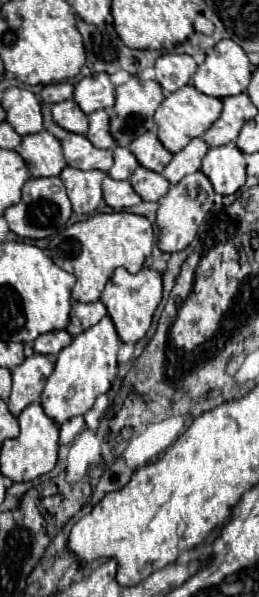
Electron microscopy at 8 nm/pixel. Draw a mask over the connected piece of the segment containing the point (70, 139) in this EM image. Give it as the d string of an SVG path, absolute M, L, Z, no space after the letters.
M42 105L42 115L44 115L44 129L50 131L62 143L64 159L70 167L84 169L84 171L88 171L88 169L108 171L112 167L112 163L114 163L112 151L98 149L88 141L88 137L62 129L58 123L54 123L48 105Z

